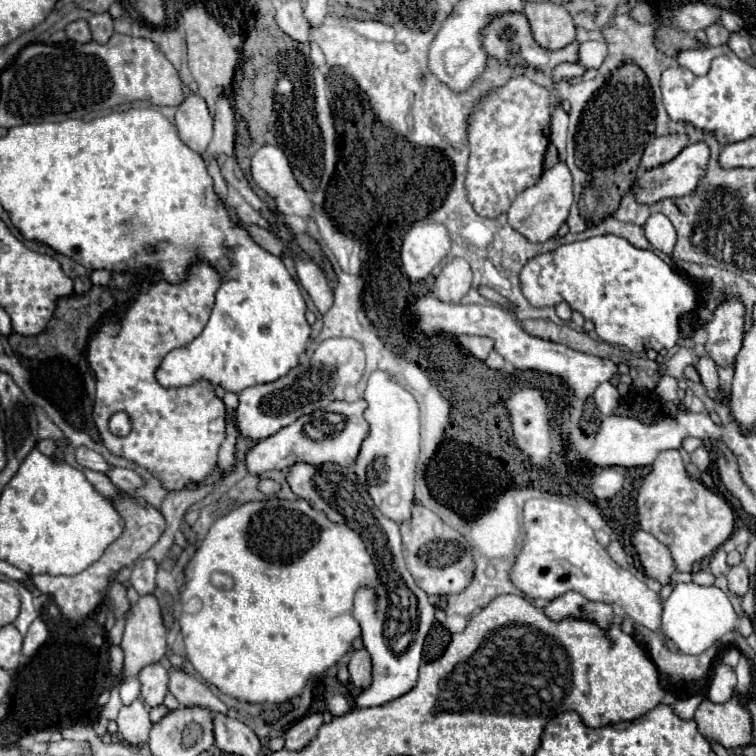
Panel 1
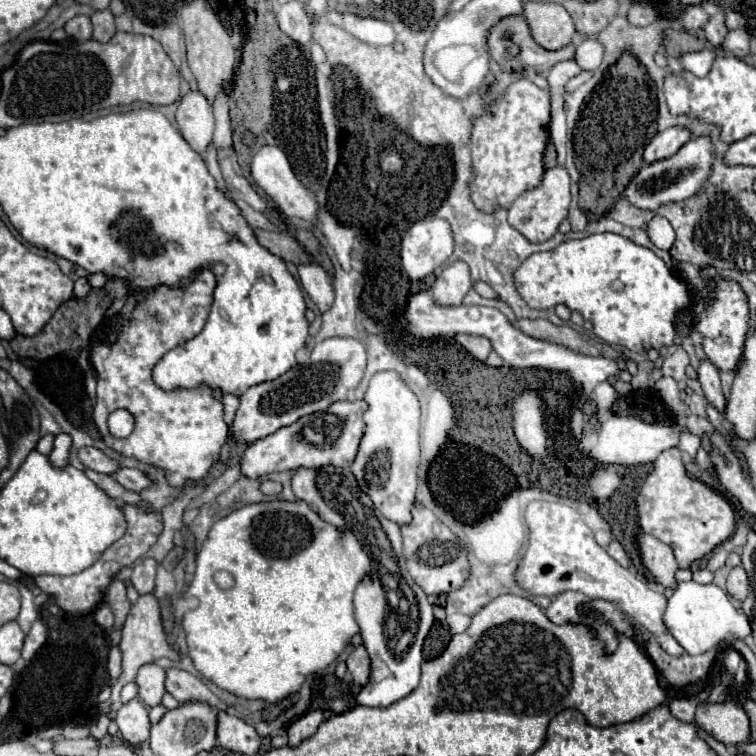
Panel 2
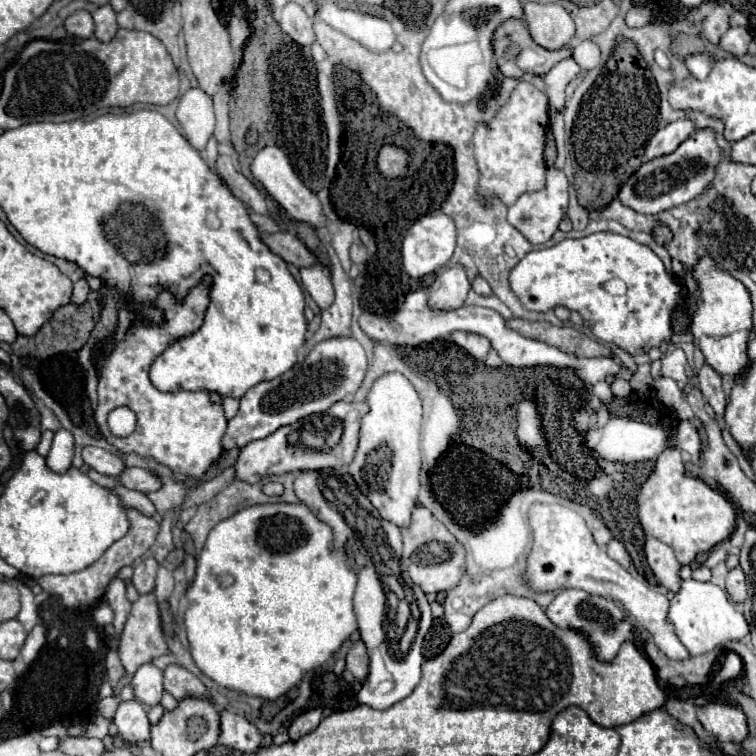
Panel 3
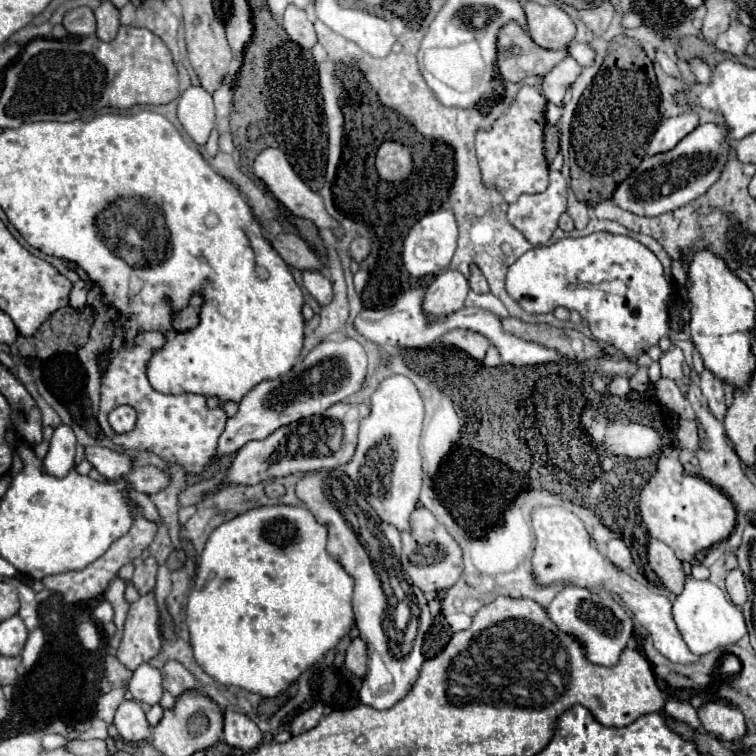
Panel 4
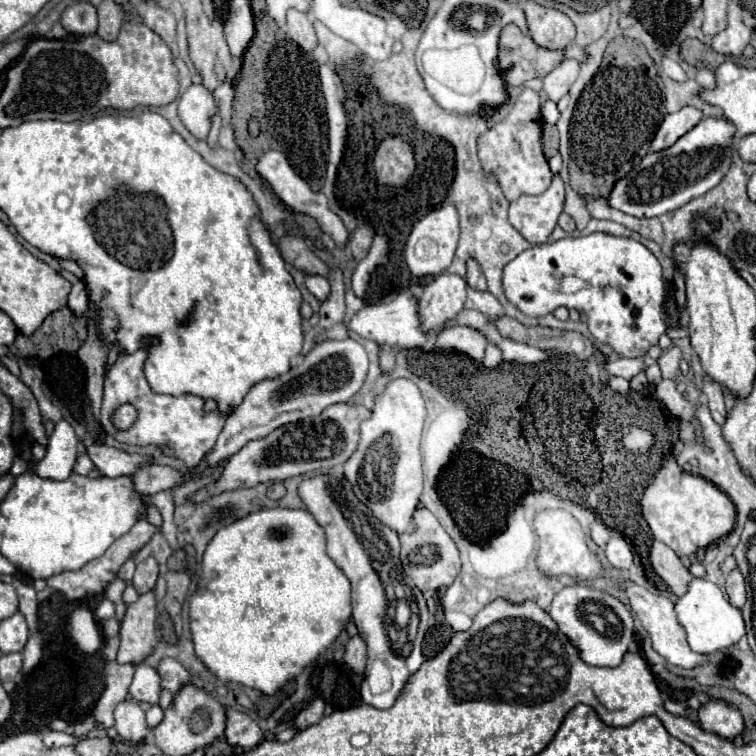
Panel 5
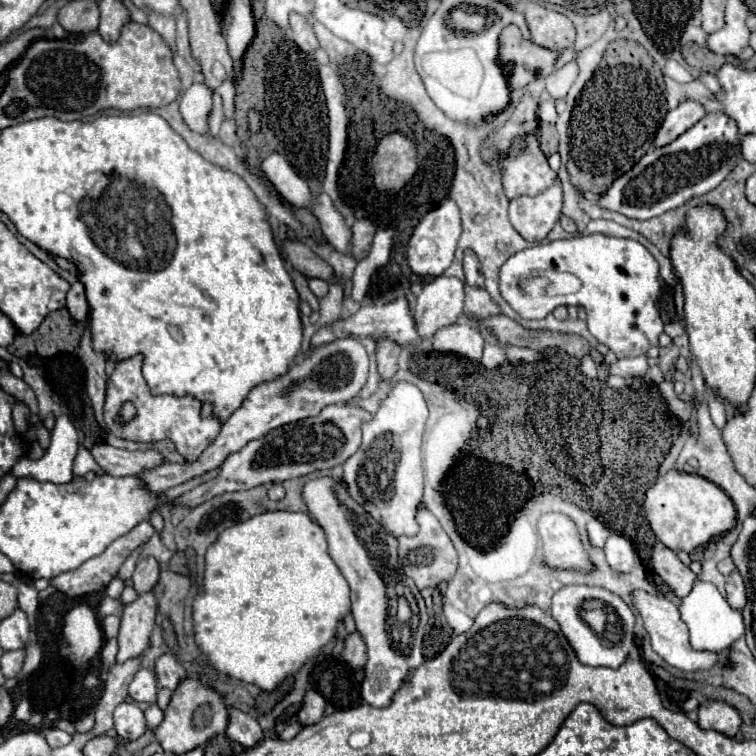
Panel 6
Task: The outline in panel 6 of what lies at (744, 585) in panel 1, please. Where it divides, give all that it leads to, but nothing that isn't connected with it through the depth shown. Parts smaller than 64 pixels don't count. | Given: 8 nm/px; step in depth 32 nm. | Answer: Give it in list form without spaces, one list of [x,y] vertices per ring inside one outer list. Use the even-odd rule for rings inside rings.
[[[732,572],[726,580],[726,596],[728,596],[728,604],[736,610],[742,610],[746,604],[746,588],[742,582],[740,572]]]

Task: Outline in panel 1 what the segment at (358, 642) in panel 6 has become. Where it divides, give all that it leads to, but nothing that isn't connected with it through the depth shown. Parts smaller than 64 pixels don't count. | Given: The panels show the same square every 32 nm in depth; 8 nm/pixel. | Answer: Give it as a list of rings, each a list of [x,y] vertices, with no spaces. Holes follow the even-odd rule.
[[[364,648],[354,650],[350,662],[348,662],[348,672],[350,672],[350,680],[358,686],[358,688],[368,688],[372,682],[372,664],[370,664],[370,656]]]

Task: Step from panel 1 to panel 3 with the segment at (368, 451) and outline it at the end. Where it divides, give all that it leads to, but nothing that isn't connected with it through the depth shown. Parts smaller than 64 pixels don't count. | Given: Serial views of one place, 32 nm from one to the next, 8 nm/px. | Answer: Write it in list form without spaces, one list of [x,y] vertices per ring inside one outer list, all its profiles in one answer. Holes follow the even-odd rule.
[[[396,372],[378,378],[366,400],[370,412],[362,418],[360,444],[348,472],[356,482],[366,482],[366,496],[384,520],[408,528],[420,490],[422,400],[410,380]]]

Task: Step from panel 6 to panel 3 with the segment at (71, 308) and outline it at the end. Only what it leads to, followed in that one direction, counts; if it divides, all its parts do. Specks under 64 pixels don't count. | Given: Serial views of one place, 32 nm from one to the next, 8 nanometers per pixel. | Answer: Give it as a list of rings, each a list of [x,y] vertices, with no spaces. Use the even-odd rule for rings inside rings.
[[[80,278],[76,284],[74,284],[74,290],[72,290],[72,304],[80,306],[86,302],[86,296],[88,296],[88,282],[84,278]]]

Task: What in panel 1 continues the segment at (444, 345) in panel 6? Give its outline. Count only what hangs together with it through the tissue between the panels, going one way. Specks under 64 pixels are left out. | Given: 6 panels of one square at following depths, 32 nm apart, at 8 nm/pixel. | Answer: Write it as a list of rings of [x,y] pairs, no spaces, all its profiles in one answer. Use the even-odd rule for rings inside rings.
[[[460,336],[458,340],[478,360],[486,360],[486,356],[490,354],[490,350],[494,348],[492,340],[490,338],[482,338],[482,336]]]

